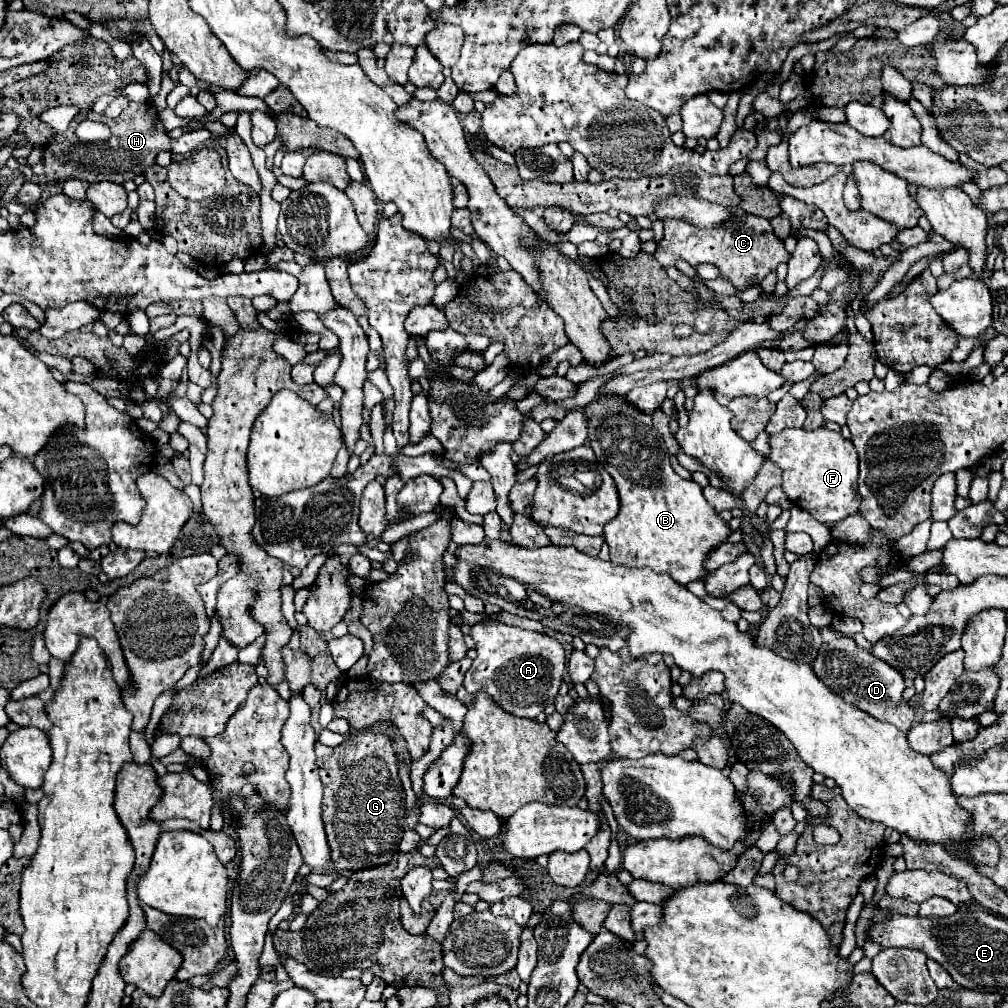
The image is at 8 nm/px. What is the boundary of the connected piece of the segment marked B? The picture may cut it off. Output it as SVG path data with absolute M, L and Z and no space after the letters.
M598 395L592 403L588 403L588 445L596 453L596 459L604 465L604 469L612 475L618 497L620 497L620 513L604 525L604 539L610 547L610 561L616 565L634 565L634 567L650 567L656 573L668 573L676 583L688 585L690 581L704 577L702 561L704 557L726 541L732 533L730 527L716 515L712 505L702 495L702 487L694 481L686 481L676 475L670 465L668 449L660 433L652 431L652 417L640 413L634 405L628 405L624 397L608 397Z

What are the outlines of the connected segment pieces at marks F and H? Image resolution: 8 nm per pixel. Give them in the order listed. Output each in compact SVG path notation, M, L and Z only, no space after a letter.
M826 427L814 431L784 429L770 435L770 447L770 459L782 469L782 489L794 505L800 505L820 523L836 523L858 513L858 453L852 441Z
M130 103L128 109L122 111L120 117L108 121L112 137L110 141L116 143L116 149L112 147L94 147L94 145L82 145L76 141L74 129L76 129L76 119L68 127L68 137L66 133L56 135L50 139L50 143L44 147L44 167L46 175L52 181L64 181L68 177L74 179L88 179L90 183L100 183L100 181L112 181L112 183L124 183L140 175L146 167L156 163L156 155L162 149L170 149L170 137L168 131L164 129L158 111L152 103Z

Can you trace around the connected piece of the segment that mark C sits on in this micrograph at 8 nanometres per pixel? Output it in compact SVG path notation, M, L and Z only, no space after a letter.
M736 213L732 215L732 225L724 225L724 229L696 229L696 225L688 225L686 221L666 219L664 239L658 243L654 257L664 269L676 265L678 259L688 261L692 267L712 263L720 269L720 277L730 281L738 291L746 291L760 285L762 279L776 271L780 263L786 263L790 253L786 251L784 241L774 233L768 219L752 213Z

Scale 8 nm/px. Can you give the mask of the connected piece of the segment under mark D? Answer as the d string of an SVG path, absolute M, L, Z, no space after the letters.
M842 635L832 643L824 643L816 661L812 663L816 675L844 701L858 705L862 711L870 713L880 721L888 721L896 725L900 731L908 733L914 725L914 709L908 703L902 703L902 691L906 689L902 675L886 665L884 661L876 661L866 649L858 647L850 637Z

